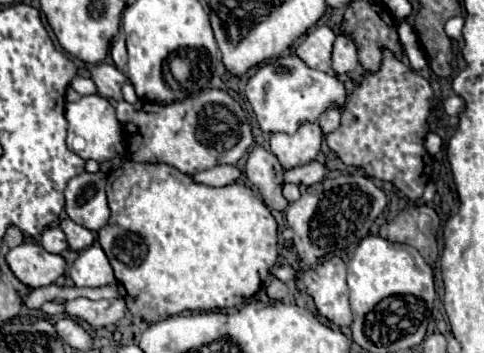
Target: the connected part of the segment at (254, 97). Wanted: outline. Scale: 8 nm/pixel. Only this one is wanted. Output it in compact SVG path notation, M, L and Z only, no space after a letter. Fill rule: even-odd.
M283 56L275 62L263 64L245 86L247 100L255 112L257 124L263 132L297 132L299 124L317 122L327 108L343 108L347 92L343 82L329 72L309 68L299 56Z

